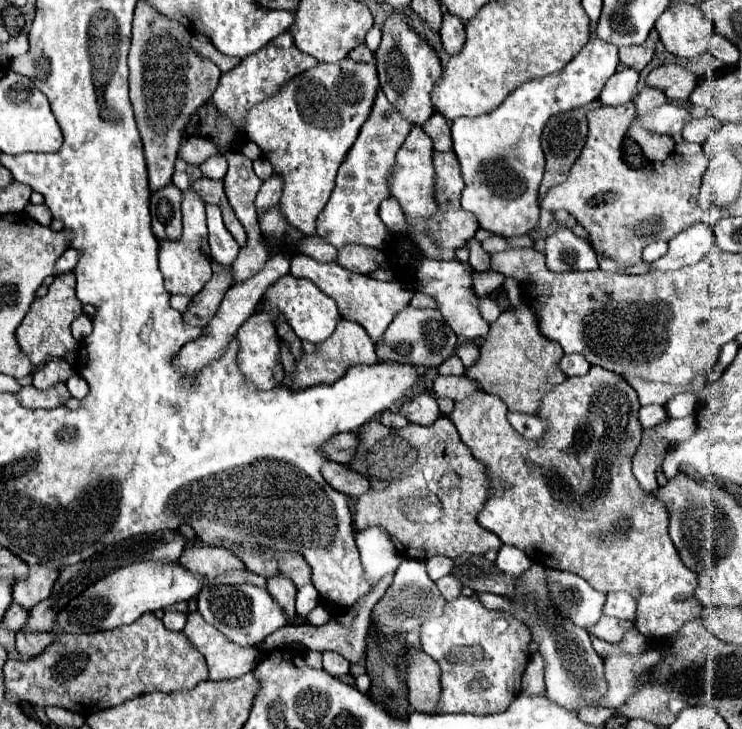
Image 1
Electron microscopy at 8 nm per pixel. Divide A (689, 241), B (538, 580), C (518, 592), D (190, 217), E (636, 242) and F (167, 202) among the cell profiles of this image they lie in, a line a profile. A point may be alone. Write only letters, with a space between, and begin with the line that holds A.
A
B C
D
E
F

